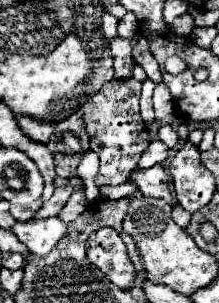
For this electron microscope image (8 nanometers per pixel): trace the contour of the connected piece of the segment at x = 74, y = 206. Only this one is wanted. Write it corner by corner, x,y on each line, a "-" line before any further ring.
84,185
74,187
74,191
72,191
68,203
66,203
66,207
58,213
58,217
60,217
64,223
70,223
70,221
74,221
74,219
86,209
86,205
88,205
88,201
86,201
86,197
84,197

